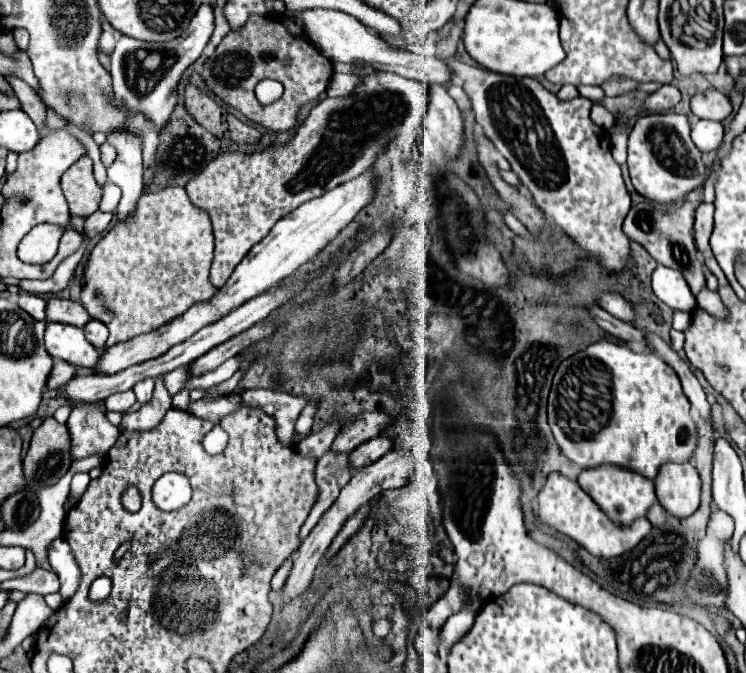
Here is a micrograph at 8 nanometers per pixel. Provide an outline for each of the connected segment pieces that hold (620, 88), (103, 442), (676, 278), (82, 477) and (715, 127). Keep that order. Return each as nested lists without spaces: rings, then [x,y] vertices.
[[[608,81],[608,85],[602,85],[606,97],[622,97],[630,95],[638,87],[636,81]]]
[[[94,405],[74,407],[66,421],[66,427],[72,443],[72,461],[84,459],[88,455],[98,455],[98,451],[110,451],[120,435],[118,427],[114,427],[106,419],[104,411]]]
[[[658,265],[658,269],[652,273],[652,289],[656,297],[672,309],[690,311],[692,305],[696,305],[696,297],[678,269]]]
[[[76,473],[74,477],[72,477],[72,485],[70,485],[70,499],[72,501],[76,501],[78,497],[82,497],[82,493],[84,493],[84,489],[88,487],[88,483],[90,483],[90,475],[88,473]]]
[[[700,119],[694,127],[692,127],[692,141],[696,143],[696,147],[700,151],[714,151],[720,147],[722,143],[722,135],[724,135],[724,127],[718,121],[706,121]]]

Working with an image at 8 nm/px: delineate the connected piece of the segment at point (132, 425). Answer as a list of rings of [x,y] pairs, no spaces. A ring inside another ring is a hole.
[[[162,377],[156,379],[156,389],[154,389],[154,397],[148,405],[140,407],[138,411],[132,411],[132,413],[126,413],[122,417],[122,423],[120,423],[120,431],[150,431],[154,427],[160,425],[160,421],[164,419],[166,411],[172,407],[170,403],[170,393],[166,391],[166,387],[162,385],[160,381]]]

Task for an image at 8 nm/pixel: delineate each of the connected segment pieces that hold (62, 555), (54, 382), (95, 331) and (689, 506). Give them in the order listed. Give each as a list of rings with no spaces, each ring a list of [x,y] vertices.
[[[58,537],[52,547],[50,547],[50,565],[52,569],[58,573],[60,581],[59,593],[63,602],[70,601],[70,597],[76,593],[78,583],[80,583],[80,569],[72,557],[70,545],[68,541],[64,541],[64,537]]]
[[[56,361],[54,369],[48,377],[48,389],[60,389],[74,377],[74,365],[68,365],[66,361]]]
[[[90,319],[84,325],[84,333],[86,333],[86,339],[92,345],[96,345],[96,349],[102,349],[104,347],[104,341],[108,339],[108,327],[102,325],[102,321],[98,321],[98,319]]]
[[[692,463],[684,465],[664,465],[660,477],[654,481],[658,503],[668,515],[684,519],[690,517],[700,507],[702,481]]]

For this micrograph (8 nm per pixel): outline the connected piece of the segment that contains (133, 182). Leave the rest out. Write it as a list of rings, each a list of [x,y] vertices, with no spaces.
[[[114,129],[108,135],[108,143],[116,149],[116,159],[108,167],[108,181],[122,189],[116,217],[126,217],[136,207],[142,195],[142,141],[138,135],[126,129]]]

